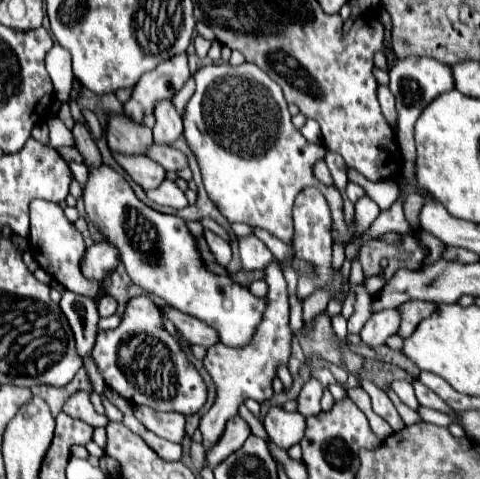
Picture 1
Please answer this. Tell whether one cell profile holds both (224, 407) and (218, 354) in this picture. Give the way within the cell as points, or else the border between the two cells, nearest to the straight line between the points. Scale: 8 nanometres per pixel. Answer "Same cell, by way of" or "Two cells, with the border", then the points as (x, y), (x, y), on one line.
Same cell, by way of (233, 379)

